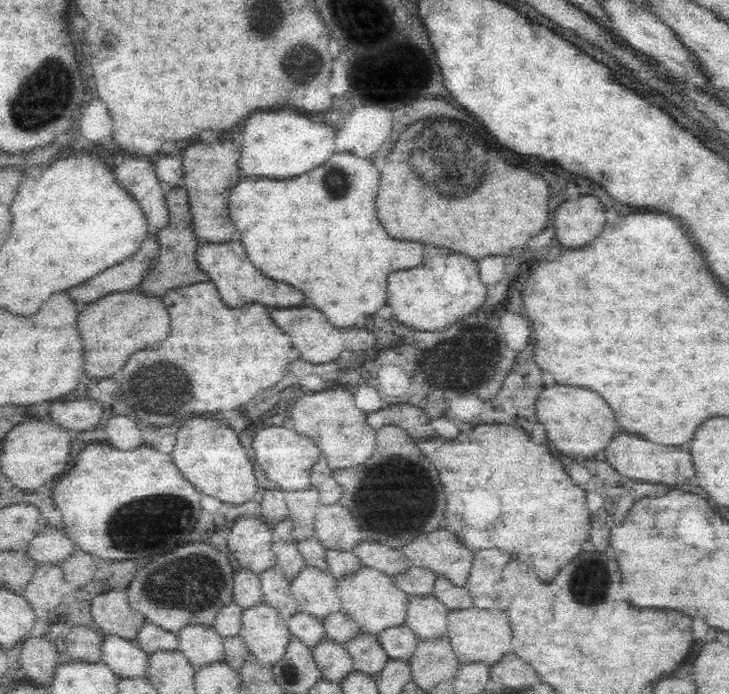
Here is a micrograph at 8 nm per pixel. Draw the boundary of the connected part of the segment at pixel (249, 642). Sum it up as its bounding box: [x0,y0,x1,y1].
[239,602,289,666]

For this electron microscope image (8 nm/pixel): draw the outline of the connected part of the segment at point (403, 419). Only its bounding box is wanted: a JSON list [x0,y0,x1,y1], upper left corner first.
[365,400,435,441]

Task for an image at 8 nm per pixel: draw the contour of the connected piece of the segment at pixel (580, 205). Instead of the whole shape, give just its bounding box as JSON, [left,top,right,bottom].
[554,196,604,248]

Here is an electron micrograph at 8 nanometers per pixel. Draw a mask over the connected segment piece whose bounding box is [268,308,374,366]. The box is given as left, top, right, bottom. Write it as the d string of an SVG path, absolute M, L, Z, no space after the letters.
M274 308L268 312L268 316L274 322L274 326L278 326L278 331L290 339L290 344L294 348L292 352L298 350L298 356L312 364L323 363L328 366L342 350L365 349L374 342L374 336L368 334L367 330L354 330L354 327L336 330L333 325L330 326L331 322L324 318L322 312L316 312L316 308Z

